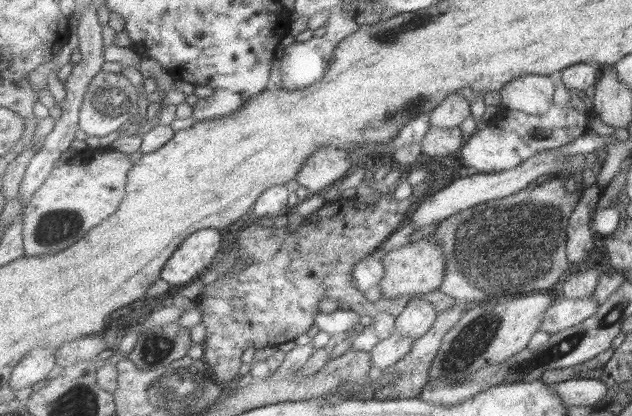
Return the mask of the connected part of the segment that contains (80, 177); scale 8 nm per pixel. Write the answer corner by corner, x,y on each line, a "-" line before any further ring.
105,149
79,151
75,156
63,165
53,169
50,177
45,181
33,197
33,200
25,207
22,214
24,230
24,252
26,256
41,256
43,254
57,254
63,252
69,246
77,244
87,232
91,232
95,226
99,226
103,220
107,220
111,214
117,212
119,204
125,200
130,170
133,162
129,160
129,154

